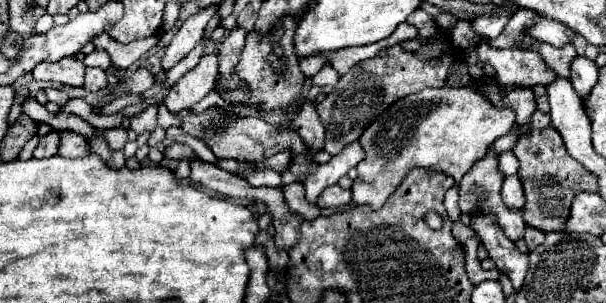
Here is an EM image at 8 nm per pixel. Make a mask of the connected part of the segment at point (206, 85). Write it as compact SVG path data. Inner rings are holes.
M209 54L203 56L199 66L193 68L191 72L187 72L169 92L169 96L165 98L165 106L171 114L181 112L191 108L193 104L197 104L205 94L209 94L215 84L217 84L217 56Z

